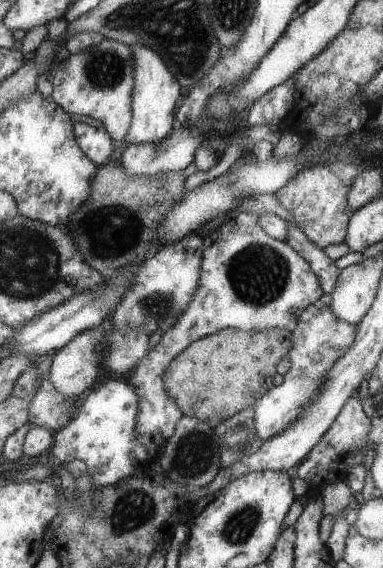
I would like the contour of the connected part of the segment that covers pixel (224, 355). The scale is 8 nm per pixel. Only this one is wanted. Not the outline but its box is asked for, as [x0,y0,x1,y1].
[163,328,292,428]

